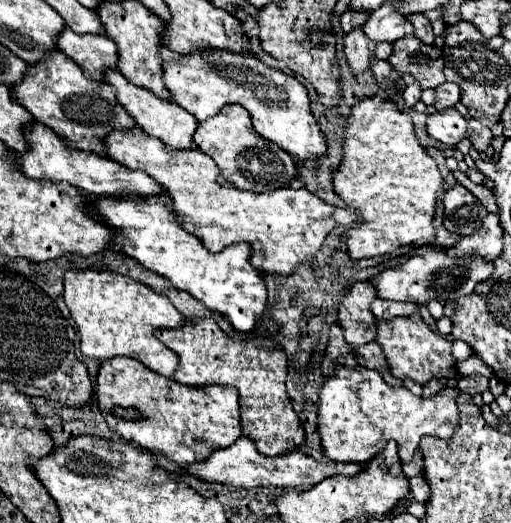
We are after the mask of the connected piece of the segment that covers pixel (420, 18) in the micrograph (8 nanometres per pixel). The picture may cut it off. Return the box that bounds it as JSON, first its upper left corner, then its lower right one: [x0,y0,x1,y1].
[408,13,434,43]

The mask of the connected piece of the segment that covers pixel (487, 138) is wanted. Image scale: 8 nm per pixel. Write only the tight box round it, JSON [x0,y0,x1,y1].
[468,121,494,153]

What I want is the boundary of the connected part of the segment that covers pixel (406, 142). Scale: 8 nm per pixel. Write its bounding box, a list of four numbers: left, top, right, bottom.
[334,91,444,259]

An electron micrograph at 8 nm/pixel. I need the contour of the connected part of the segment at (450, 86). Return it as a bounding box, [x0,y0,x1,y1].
[434,83,460,111]

